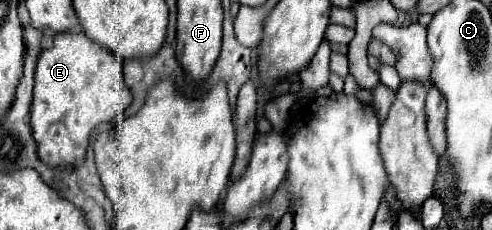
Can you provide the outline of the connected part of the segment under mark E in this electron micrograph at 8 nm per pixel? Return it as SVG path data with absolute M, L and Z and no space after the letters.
M58 33L54 37L52 47L44 49L36 73L34 73L34 101L30 109L30 125L32 135L38 147L38 157L50 167L74 167L74 163L84 161L86 147L90 143L92 131L100 123L112 121L118 113L122 113L132 103L132 93L124 83L121 59L112 55L112 51L100 47L92 39L80 33Z

